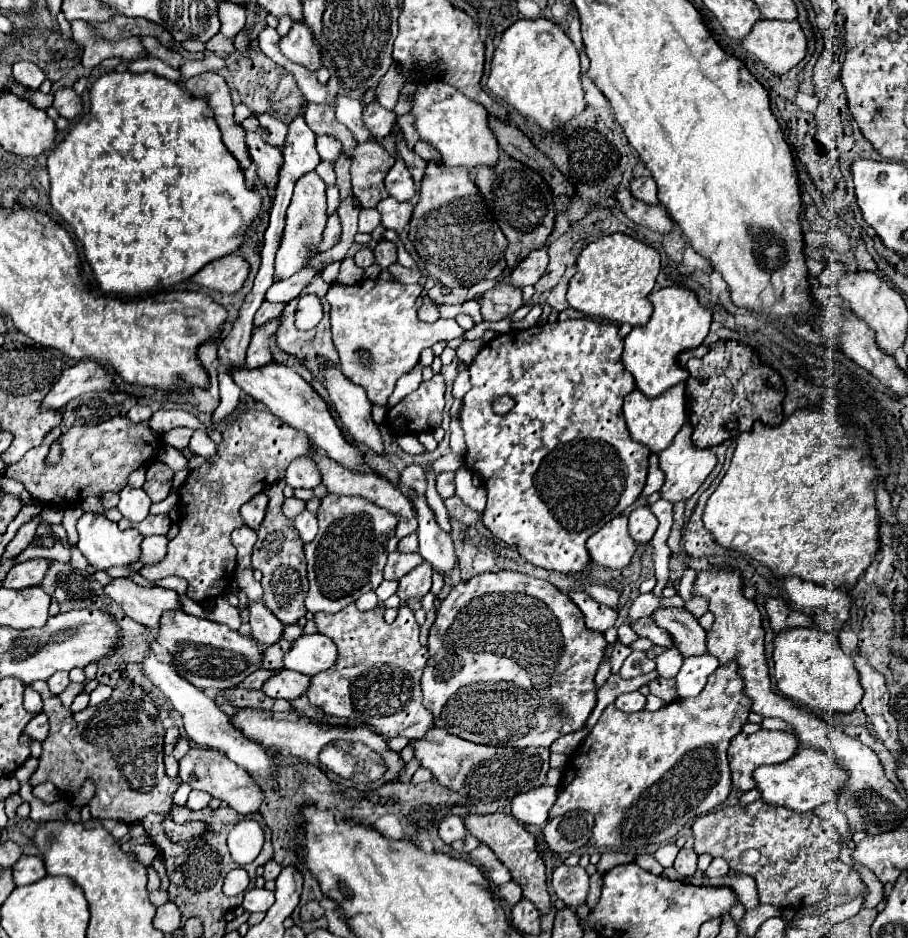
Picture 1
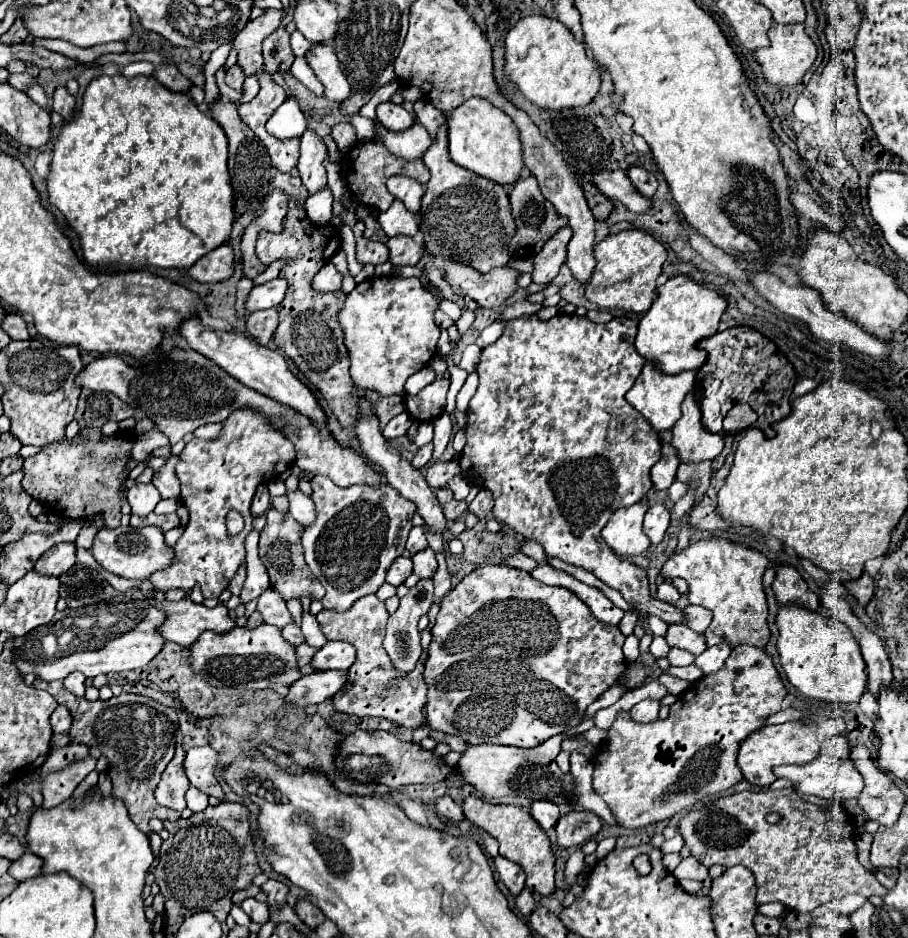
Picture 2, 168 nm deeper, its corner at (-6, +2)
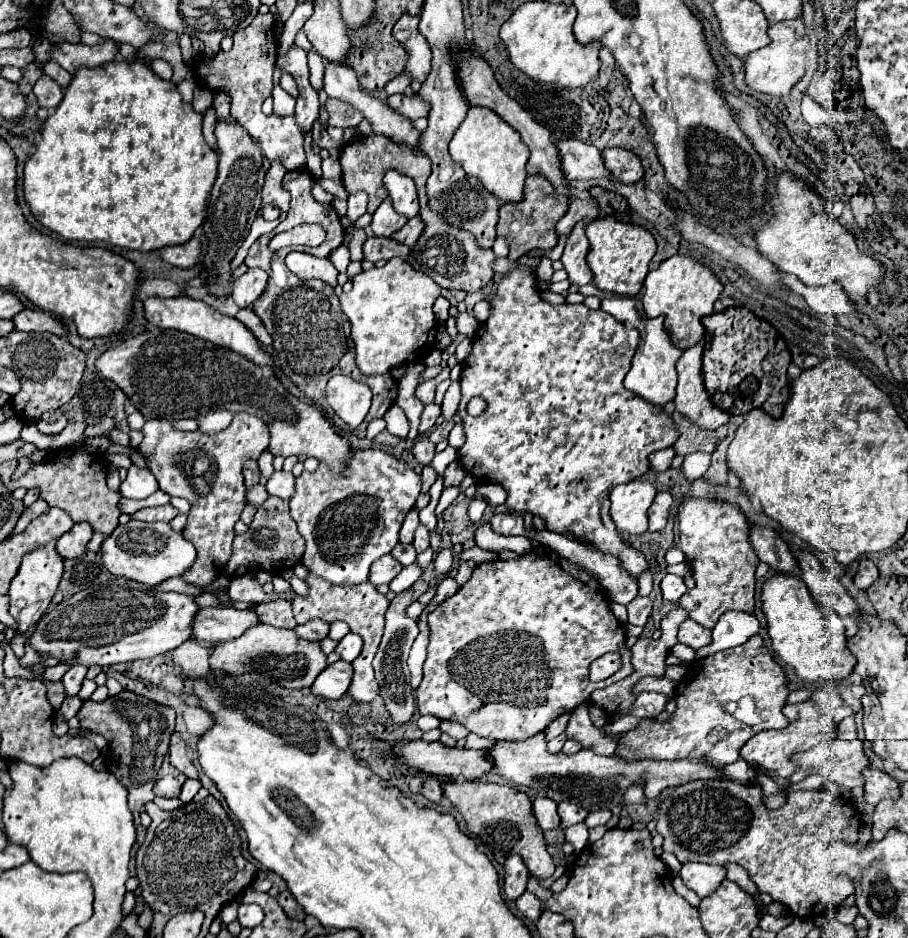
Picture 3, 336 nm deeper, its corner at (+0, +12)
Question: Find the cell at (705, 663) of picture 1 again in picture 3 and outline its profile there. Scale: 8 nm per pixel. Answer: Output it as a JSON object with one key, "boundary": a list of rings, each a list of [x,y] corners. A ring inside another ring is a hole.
{"boundary":[[[736,610],[724,612],[712,630],[712,644],[708,646],[710,652],[698,652],[698,658],[706,658],[720,650],[740,646],[750,636],[758,634],[758,628],[760,626],[758,626],[758,620],[754,614],[736,612]]]}

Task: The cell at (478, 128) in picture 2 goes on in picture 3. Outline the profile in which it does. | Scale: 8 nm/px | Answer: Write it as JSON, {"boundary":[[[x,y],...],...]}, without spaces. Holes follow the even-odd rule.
{"boundary":[[[472,106],[468,110],[466,120],[456,130],[456,136],[450,142],[450,156],[464,166],[466,176],[478,178],[482,186],[500,202],[522,200],[530,152],[520,140],[518,132],[512,126],[508,126],[496,112],[482,106]]]}

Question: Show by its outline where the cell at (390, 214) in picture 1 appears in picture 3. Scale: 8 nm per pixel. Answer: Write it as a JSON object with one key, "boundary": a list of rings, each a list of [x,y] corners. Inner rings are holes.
{"boundary":[[[386,198],[380,206],[378,206],[378,210],[374,212],[374,218],[372,218],[372,232],[376,234],[376,236],[386,236],[386,238],[390,238],[394,232],[398,232],[404,224],[408,222],[408,218],[406,216],[402,216],[402,214],[398,214],[394,208],[392,208],[392,200],[390,198]]]}

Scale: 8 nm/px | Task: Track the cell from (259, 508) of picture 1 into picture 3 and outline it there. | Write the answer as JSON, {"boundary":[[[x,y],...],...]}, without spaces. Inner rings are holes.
{"boundary":[[[248,460],[244,464],[244,484],[246,488],[252,488],[256,486],[260,480],[260,470],[258,470],[258,462],[256,460]]]}

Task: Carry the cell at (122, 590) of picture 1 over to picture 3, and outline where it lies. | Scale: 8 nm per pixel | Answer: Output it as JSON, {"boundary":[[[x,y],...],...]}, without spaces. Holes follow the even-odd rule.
{"boundary":[[[230,606],[202,608],[194,618],[194,640],[212,644],[234,640],[254,624],[260,624],[254,610],[236,610]]]}

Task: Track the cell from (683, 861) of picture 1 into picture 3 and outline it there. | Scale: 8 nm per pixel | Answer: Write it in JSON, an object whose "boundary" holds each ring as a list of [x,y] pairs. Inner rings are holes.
{"boundary":[[[688,862],[680,870],[680,878],[692,892],[696,892],[700,898],[706,898],[712,892],[716,892],[718,884],[722,884],[722,880],[726,878],[726,868]]]}

